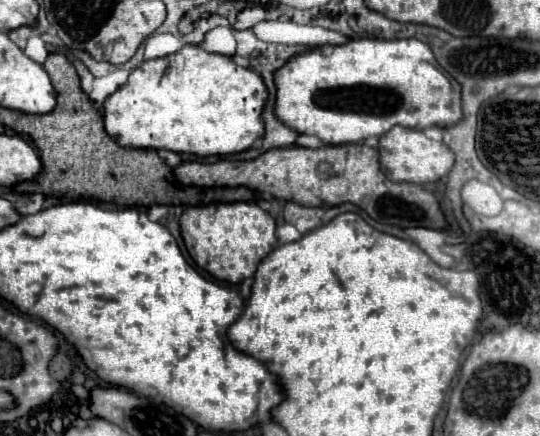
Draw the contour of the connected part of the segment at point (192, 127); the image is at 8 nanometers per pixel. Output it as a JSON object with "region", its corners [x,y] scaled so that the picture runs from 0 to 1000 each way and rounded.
{"region":[[[348,101],[322,124],[267,138],[248,156],[237,188],[193,229],[193,294],[200,312],[230,339],[304,339],[363,358],[415,358],[448,349],[478,321],[478,307],[485,307],[485,243],[493,225],[493,197],[470,161],[448,156],[411,124],[393,124]]]}

